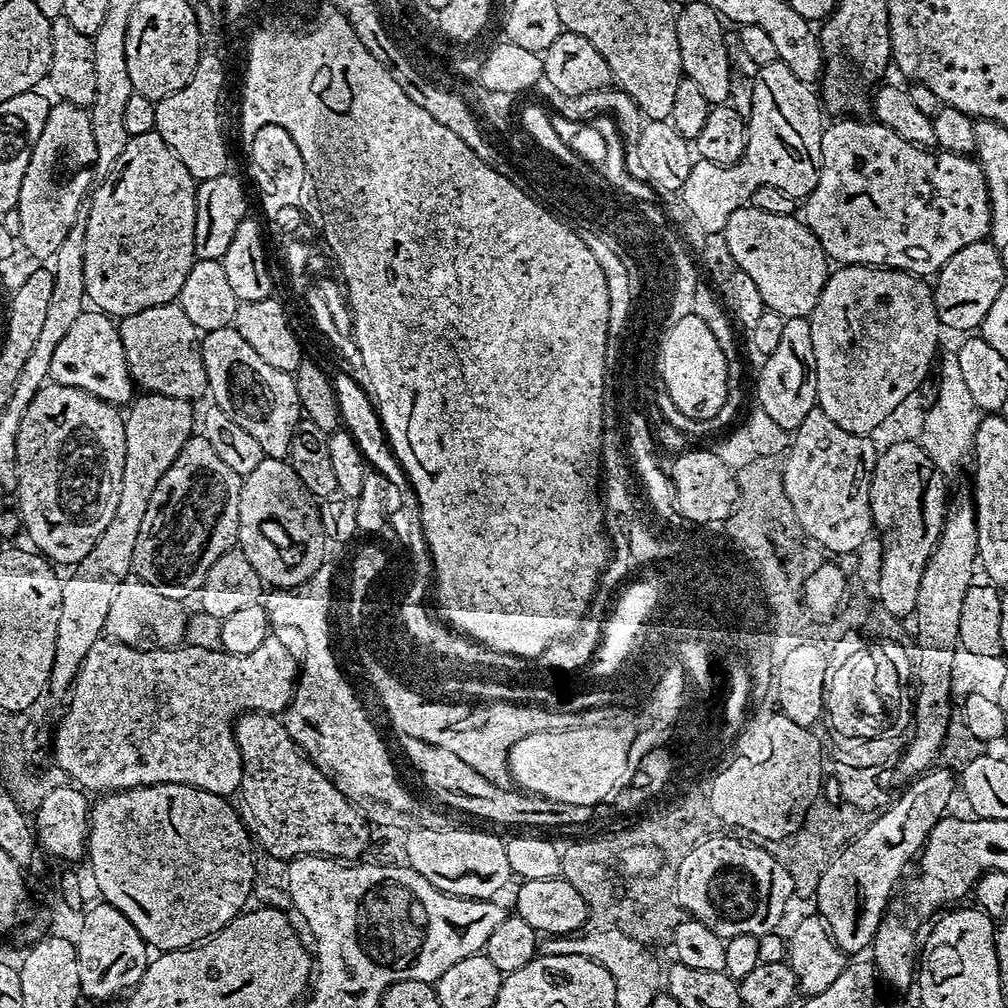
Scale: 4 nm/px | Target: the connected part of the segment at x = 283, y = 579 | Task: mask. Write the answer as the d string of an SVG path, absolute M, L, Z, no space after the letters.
M266 458L258 462L258 466L254 466L254 470L248 476L243 477L238 502L238 534L240 535L239 551L243 552L250 566L254 566L261 581L272 588L293 588L306 582L326 560L324 556L326 537L320 528L320 513L317 505L304 491L291 463L284 460Z

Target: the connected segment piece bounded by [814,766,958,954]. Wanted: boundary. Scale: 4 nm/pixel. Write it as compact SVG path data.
M943 766L929 768L910 781L901 791L904 793L881 816L877 815L853 844L845 843L832 857L818 882L814 904L820 907L819 915L830 925L832 941L845 954L871 949L904 867L919 857L930 830L945 816L950 794L957 787L958 780L951 769Z

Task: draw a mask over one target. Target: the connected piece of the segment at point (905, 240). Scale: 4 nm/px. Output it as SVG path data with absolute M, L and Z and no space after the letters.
M836 118L831 122L822 134L818 186L802 204L802 219L829 261L840 266L869 264L871 268L893 268L932 278L962 246L970 246L991 233L986 178L973 157L921 148L872 118Z

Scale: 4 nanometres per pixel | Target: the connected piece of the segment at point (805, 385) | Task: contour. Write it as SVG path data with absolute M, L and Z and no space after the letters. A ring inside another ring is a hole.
M790 316L782 326L782 339L774 354L763 357L760 377L756 380L756 404L758 408L778 422L778 426L794 430L802 426L802 418L817 407L816 363L814 362L814 342L810 338L810 319Z

